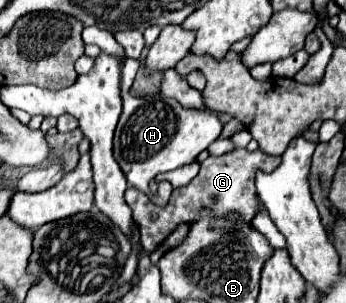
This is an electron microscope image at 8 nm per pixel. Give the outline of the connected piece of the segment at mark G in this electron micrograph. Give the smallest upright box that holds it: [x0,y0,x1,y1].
[125,149,279,253]

